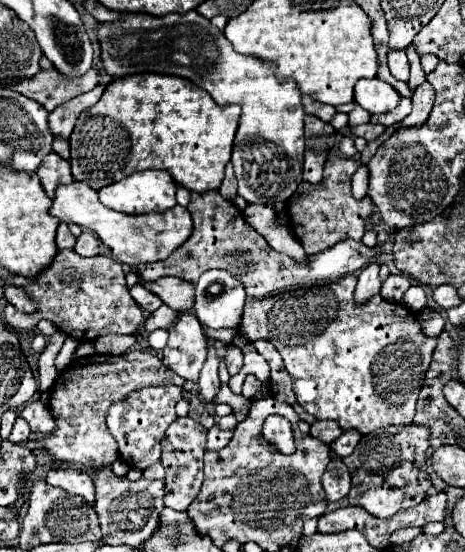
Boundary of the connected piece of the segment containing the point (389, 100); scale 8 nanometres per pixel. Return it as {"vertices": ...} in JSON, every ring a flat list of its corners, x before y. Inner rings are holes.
{"vertices":[[374,77,374,79,360,79,356,83,354,101,374,115,374,113,392,111,398,105,400,95,392,85]]}

